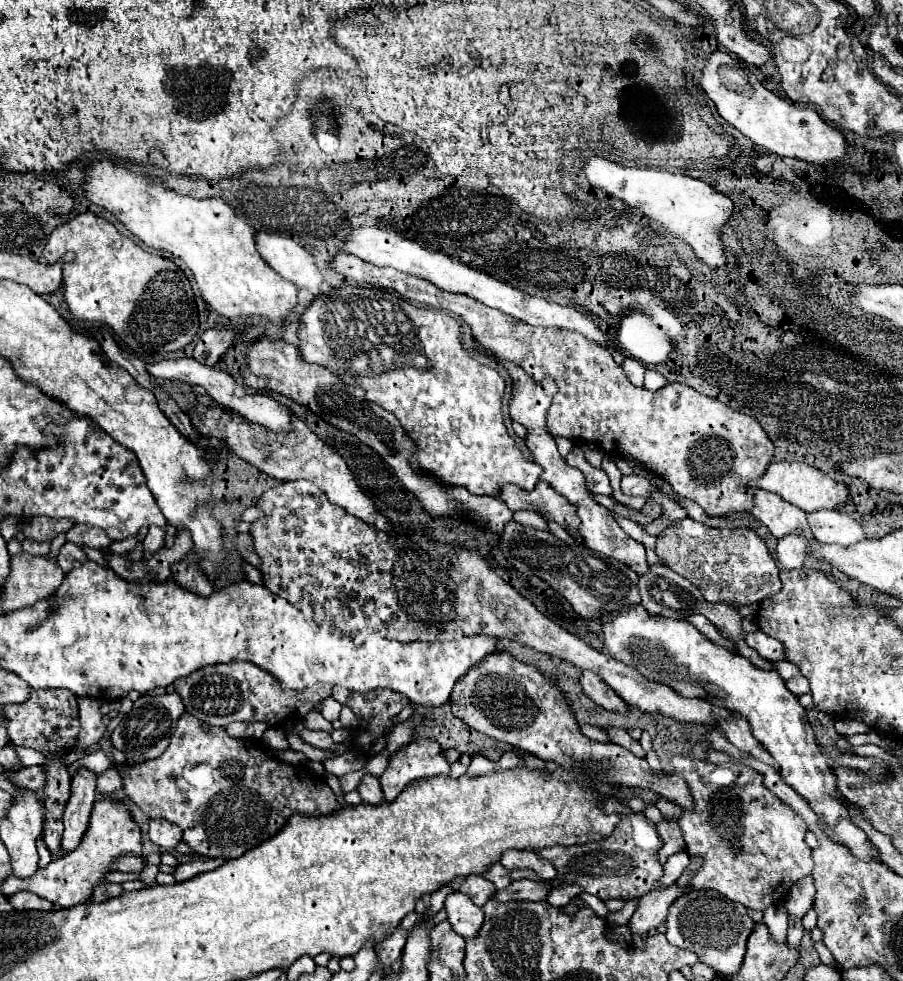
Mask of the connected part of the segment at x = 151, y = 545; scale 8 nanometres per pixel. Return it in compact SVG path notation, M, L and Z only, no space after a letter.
M149 528L149 534L147 538L143 540L143 560L151 560L151 556L163 546L163 536L165 536L165 530L163 528Z

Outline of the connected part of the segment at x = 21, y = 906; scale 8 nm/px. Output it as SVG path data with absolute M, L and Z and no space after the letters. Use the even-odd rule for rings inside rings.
M17 892L13 894L13 898L9 900L17 910L53 910L53 904L45 898L39 898L33 892Z

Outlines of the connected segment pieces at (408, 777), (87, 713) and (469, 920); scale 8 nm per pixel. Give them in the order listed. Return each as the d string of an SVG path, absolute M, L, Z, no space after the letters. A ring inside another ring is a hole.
M413 740L389 758L387 770L379 776L383 798L391 802L415 780L449 776L449 764L435 740Z
M79 698L79 722L81 722L81 732L77 736L73 752L85 752L97 746L97 742L103 738L105 724L101 722L101 712L99 712L99 700L93 698Z
M451 892L445 900L445 910L447 910L447 918L453 926L453 930L467 938L475 938L479 928L483 926L483 910L479 906L475 906L471 902L471 898L467 898L461 892Z

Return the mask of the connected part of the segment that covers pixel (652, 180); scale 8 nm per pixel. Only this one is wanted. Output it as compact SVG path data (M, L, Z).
M595 154L583 160L579 174L593 188L599 188L601 192L609 196L619 198L627 206L639 210L643 216L649 216L653 222L669 230L681 242L689 244L695 256L707 266L725 264L719 232L723 222L729 218L733 204L729 198L721 196L705 182L695 180L687 174L671 174L671 172L653 170L653 168L629 168Z

